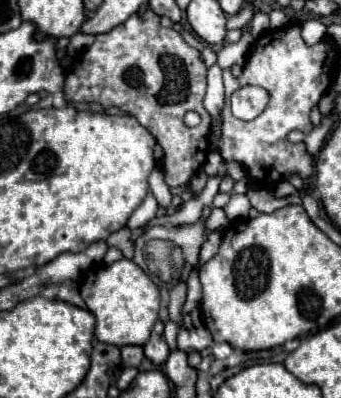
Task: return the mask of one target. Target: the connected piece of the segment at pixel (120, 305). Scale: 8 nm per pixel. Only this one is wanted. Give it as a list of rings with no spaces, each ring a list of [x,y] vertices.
[[[129,259],[115,261],[113,265],[97,267],[85,273],[81,283],[81,297],[87,309],[95,315],[95,337],[101,343],[123,347],[123,345],[145,345],[149,333],[159,315],[159,289],[153,281]]]

